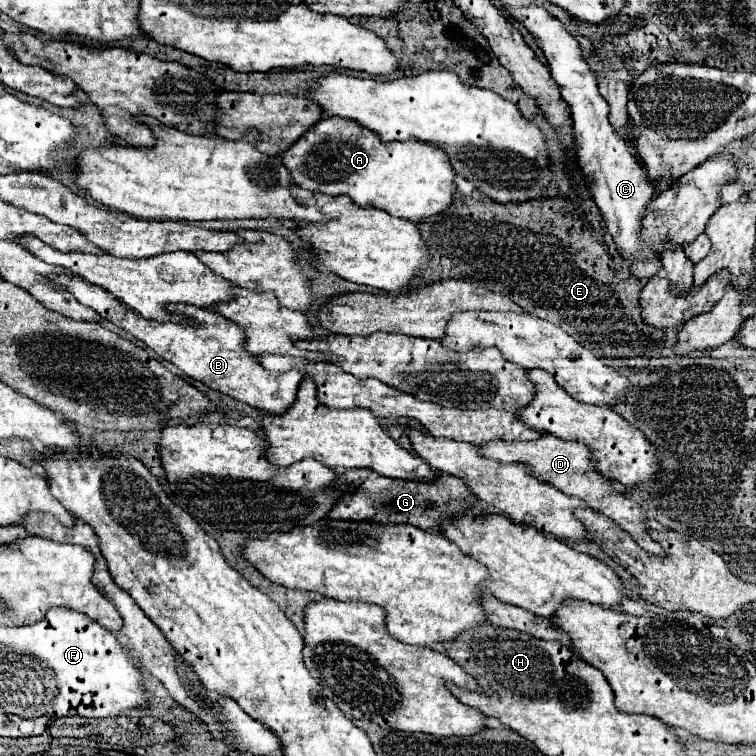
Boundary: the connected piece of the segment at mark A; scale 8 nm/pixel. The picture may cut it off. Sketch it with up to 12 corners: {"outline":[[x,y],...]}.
{"outline":[[325,117],[283,157],[295,185],[423,221],[455,169],[431,143],[385,143]]}

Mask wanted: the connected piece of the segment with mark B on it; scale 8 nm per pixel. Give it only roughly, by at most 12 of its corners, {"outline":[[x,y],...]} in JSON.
{"outline":[[53,277],[185,375],[263,413],[295,403],[305,373],[267,371],[245,329],[175,305],[201,327],[147,321],[105,289]]}

